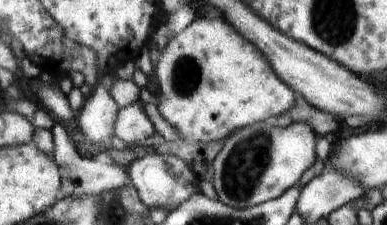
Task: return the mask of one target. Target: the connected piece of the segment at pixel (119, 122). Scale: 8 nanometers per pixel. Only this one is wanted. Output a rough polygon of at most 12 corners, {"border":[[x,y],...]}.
{"border":[[139,100],[118,110],[112,134],[126,146],[153,136]]}

